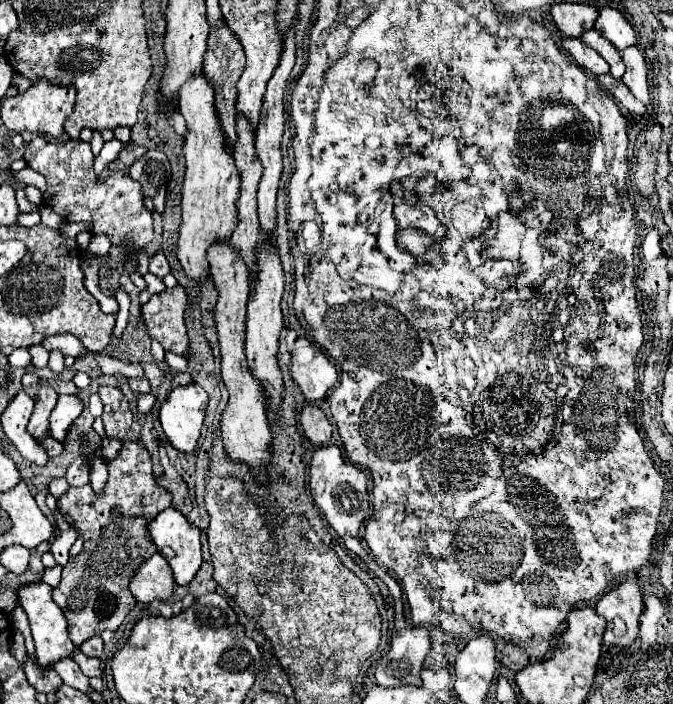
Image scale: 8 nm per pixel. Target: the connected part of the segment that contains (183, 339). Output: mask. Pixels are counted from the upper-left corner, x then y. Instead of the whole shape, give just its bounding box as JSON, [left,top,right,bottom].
[141,286,193,358]

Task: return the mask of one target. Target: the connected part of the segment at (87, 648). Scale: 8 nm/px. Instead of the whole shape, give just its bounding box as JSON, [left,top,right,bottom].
[81,636,103,658]

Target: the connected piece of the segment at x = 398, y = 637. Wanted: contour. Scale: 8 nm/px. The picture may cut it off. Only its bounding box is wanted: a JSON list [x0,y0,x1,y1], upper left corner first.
[375,626,429,686]

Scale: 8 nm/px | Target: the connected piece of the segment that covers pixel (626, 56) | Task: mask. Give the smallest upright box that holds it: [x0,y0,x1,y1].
[621,46,651,104]

